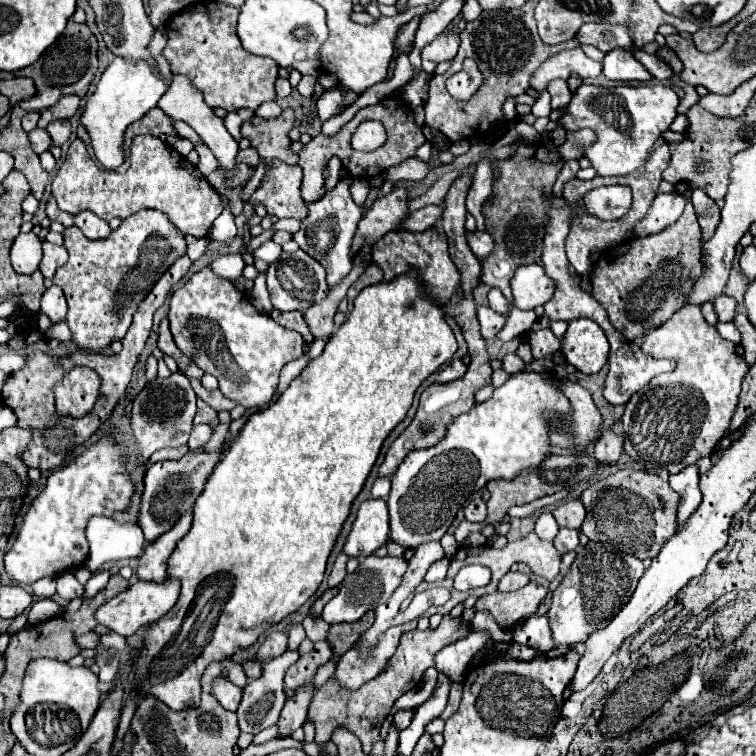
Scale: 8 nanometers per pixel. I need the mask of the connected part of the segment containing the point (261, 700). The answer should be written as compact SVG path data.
M287 650L283 656L271 658L263 662L263 674L257 680L249 680L249 686L243 690L243 700L237 708L237 718L239 718L239 728L241 732L249 734L259 734L261 730L273 726L279 720L281 708L285 704L285 694L283 694L283 676L291 664L295 664L299 658L299 652Z

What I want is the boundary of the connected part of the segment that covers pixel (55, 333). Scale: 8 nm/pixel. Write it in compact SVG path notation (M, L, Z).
M59 322L59 324L53 324L51 330L47 332L47 338L59 338L61 342L71 342L71 330L67 328L65 322Z

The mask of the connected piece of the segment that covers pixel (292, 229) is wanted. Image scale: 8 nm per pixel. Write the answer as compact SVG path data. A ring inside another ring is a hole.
M279 220L279 222L275 222L275 224L271 226L271 230L273 230L273 232L285 230L285 232L289 232L289 234L295 234L295 232L299 230L299 226L301 226L299 220Z

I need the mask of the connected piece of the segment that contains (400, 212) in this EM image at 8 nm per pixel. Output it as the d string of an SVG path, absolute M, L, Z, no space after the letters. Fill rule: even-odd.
M395 188L387 196L375 200L375 204L367 210L367 214L361 218L357 226L351 256L359 252L359 240L363 240L363 236L367 236L367 240L379 240L387 232L399 230L399 220L403 220L403 216L407 214L407 194L401 188Z

